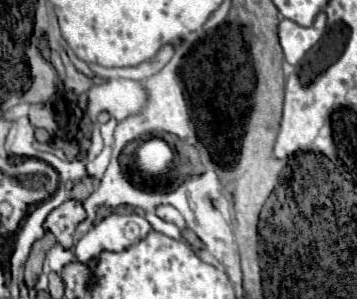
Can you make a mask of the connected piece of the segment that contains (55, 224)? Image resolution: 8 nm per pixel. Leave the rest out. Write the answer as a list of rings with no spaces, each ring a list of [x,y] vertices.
[[[65,201],[61,207],[53,209],[47,215],[43,227],[47,231],[51,231],[65,249],[69,249],[71,247],[71,239],[73,239],[73,233],[75,233],[75,227],[83,219],[85,219],[85,211],[83,211],[81,203],[77,203],[77,201]]]

